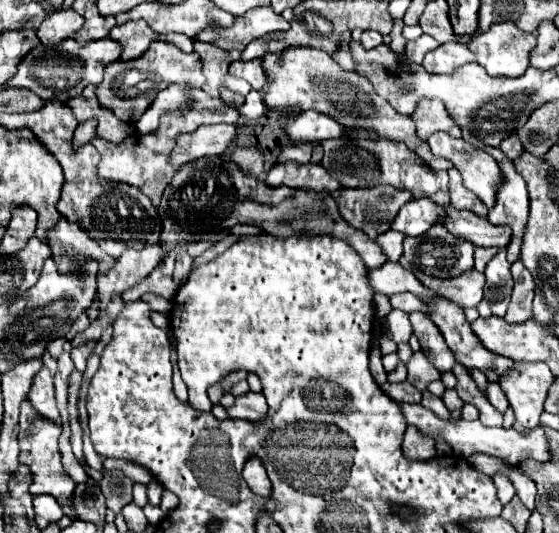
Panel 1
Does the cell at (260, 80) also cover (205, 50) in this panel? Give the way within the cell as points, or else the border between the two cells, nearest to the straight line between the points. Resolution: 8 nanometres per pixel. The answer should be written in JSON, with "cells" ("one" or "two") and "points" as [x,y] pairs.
{"cells":"two","points":[[230,61],[228,75],[232,76],[233,78],[243,79],[244,81],[248,82],[248,84],[250,84],[250,86],[252,86],[253,89]]}

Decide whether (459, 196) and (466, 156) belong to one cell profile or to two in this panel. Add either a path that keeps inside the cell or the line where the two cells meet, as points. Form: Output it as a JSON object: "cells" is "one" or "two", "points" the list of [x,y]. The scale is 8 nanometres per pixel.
{"cells":"two","points":[[453,167],[456,167],[458,172],[460,172],[464,186],[476,194],[489,209]]}

